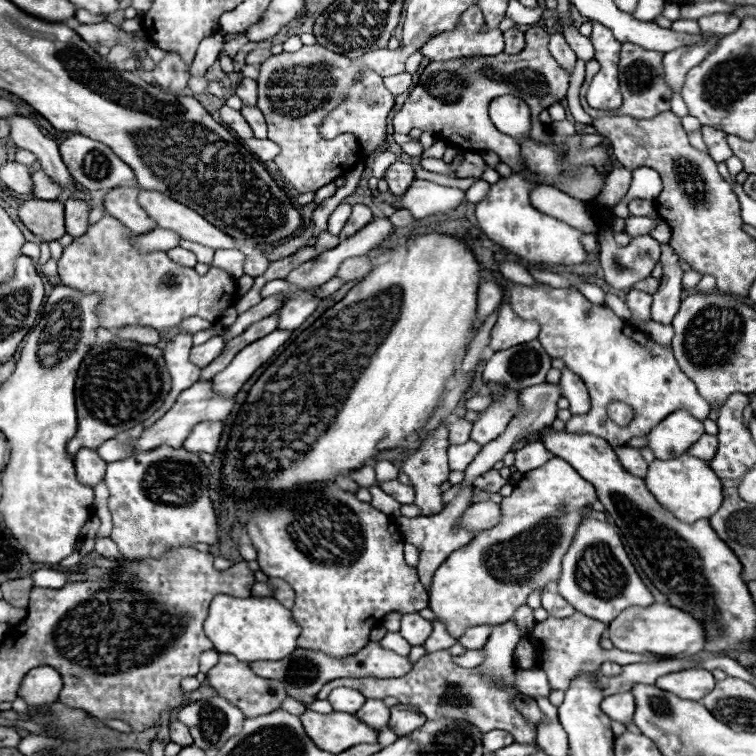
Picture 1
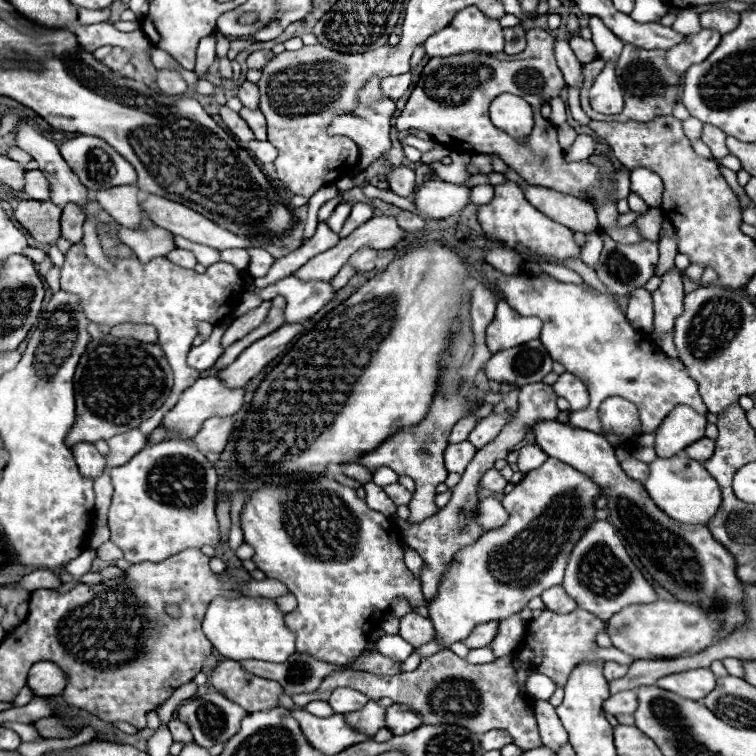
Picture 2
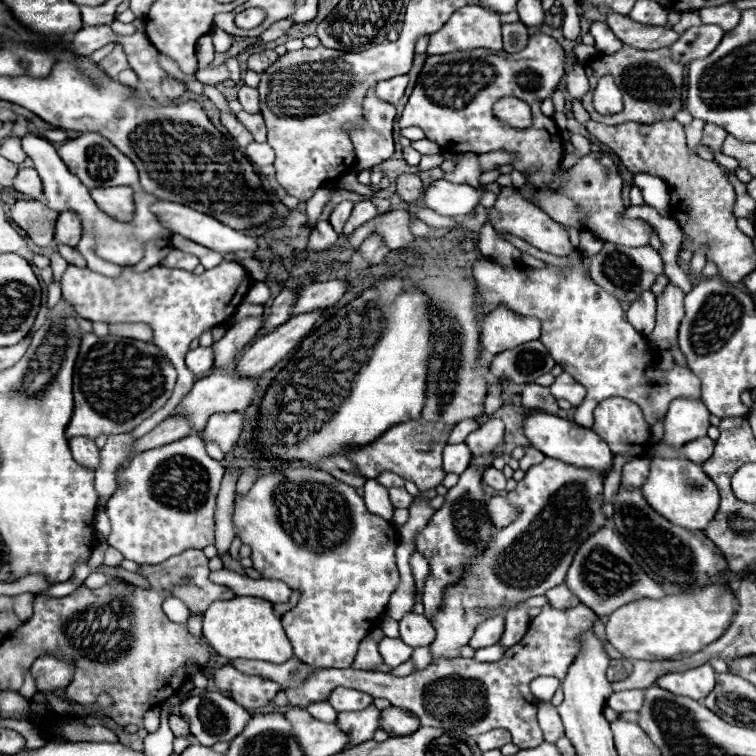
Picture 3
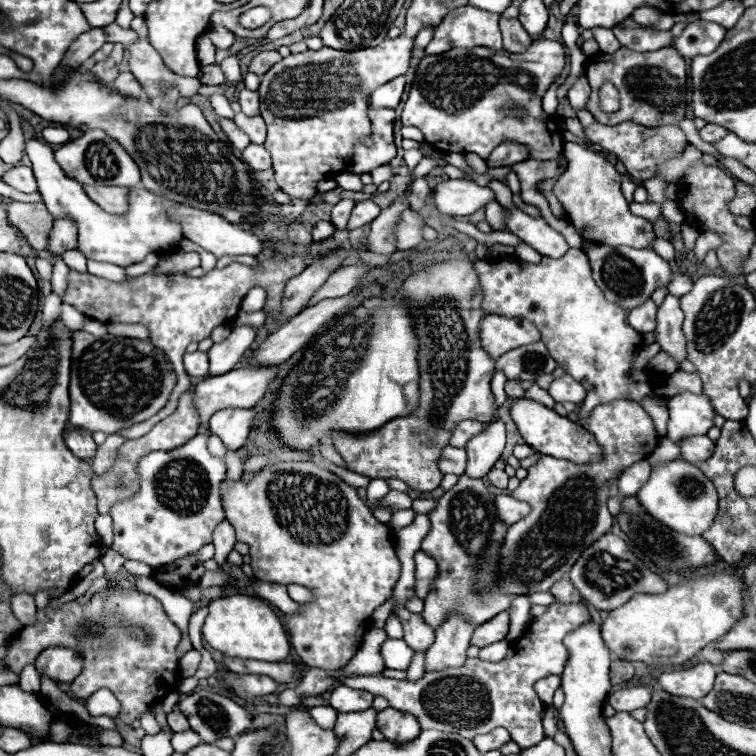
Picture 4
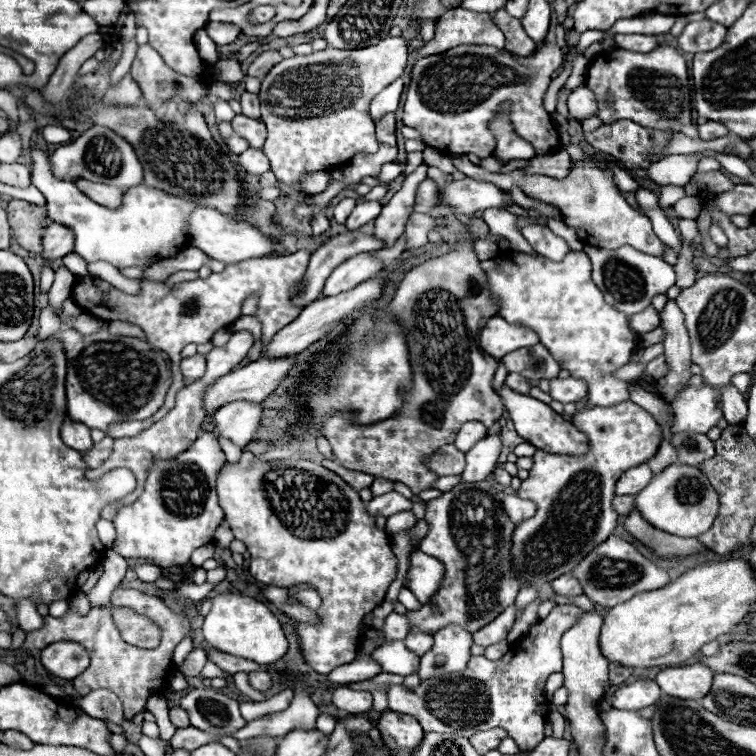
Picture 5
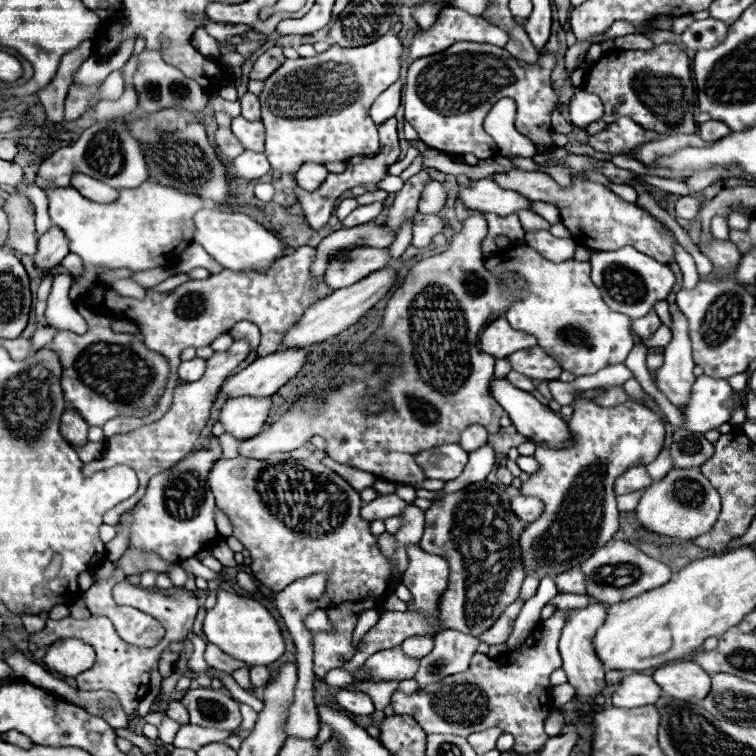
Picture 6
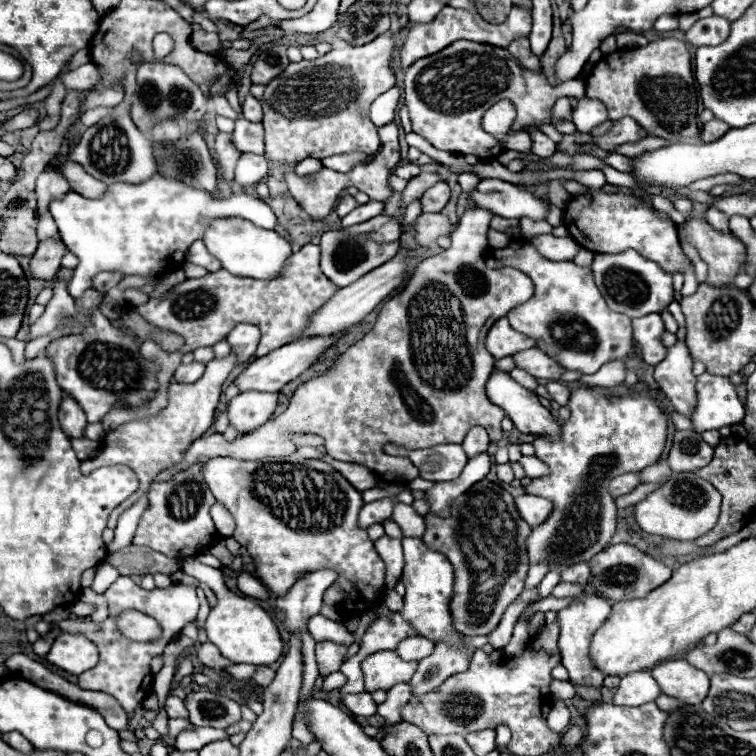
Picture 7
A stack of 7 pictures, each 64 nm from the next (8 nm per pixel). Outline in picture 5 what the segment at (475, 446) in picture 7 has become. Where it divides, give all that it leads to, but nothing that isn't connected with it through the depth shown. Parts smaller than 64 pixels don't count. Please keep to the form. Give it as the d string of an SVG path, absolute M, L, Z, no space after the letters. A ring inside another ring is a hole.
M464 422L462 428L458 430L458 436L456 436L454 444L462 452L468 452L472 448L472 444L476 444L476 440L486 436L486 432L488 432L488 428L480 422Z

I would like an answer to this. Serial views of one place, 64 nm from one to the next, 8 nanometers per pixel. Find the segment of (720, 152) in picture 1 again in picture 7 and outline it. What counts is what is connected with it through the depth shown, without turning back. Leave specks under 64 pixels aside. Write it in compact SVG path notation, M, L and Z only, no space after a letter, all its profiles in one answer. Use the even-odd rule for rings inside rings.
M710 120L710 122L706 122L702 126L702 134L700 136L702 136L704 142L712 142L712 140L718 140L720 136L724 136L728 130L730 130L730 126L726 122L722 122L722 120Z

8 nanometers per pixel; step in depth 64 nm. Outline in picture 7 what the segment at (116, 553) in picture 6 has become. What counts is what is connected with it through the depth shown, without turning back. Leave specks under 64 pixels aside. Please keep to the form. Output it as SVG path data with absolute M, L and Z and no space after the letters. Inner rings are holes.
M142 496L132 508L128 508L120 518L118 518L118 526L116 526L116 534L114 534L114 540L108 544L108 552L118 552L126 546L132 544L132 536L134 536L134 530L136 530L136 524L142 516L142 512L146 510L148 506L148 496Z

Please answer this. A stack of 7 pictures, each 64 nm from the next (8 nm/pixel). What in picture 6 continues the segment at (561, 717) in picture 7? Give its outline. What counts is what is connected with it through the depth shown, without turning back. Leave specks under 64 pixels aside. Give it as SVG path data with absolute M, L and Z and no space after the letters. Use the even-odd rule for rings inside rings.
M560 710L552 712L552 714L546 718L546 734L548 734L548 736L560 734L560 720L558 720L558 716L562 716Z

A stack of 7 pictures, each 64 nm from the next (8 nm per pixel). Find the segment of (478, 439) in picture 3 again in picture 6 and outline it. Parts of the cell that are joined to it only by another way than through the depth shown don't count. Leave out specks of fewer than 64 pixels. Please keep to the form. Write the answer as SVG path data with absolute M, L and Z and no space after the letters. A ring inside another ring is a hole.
M488 442L488 444L484 444L478 450L468 454L468 464L466 464L464 472L456 480L446 482L444 490L438 492L438 498L442 498L448 492L458 492L460 488L464 488L464 486L468 486L472 482L486 480L486 476L494 468L494 464L496 464L496 452L494 452L494 446Z

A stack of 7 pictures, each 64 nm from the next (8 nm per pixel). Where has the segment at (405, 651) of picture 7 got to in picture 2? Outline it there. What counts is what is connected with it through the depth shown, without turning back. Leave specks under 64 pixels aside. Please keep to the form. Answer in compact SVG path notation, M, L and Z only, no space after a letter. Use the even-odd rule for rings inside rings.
M408 612L400 618L400 636L410 642L414 648L430 642L436 636L436 630L432 628L432 622L416 612Z

